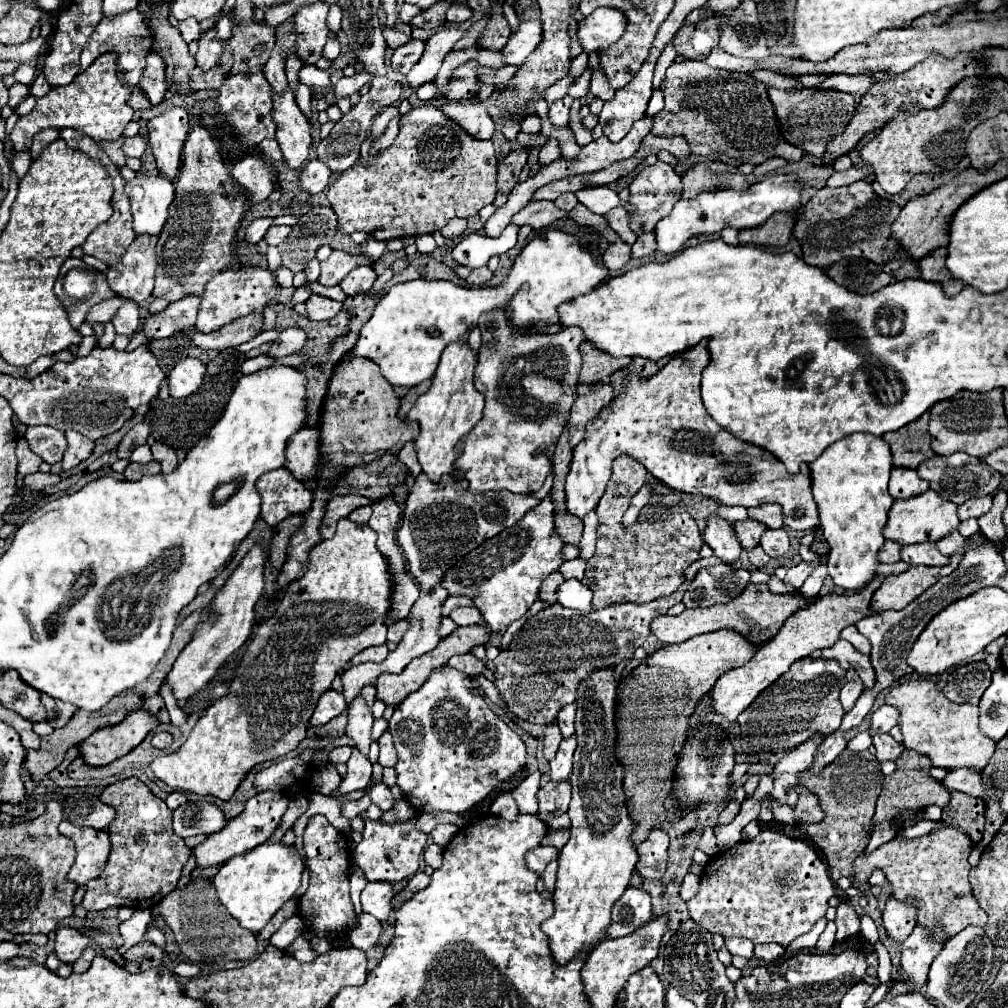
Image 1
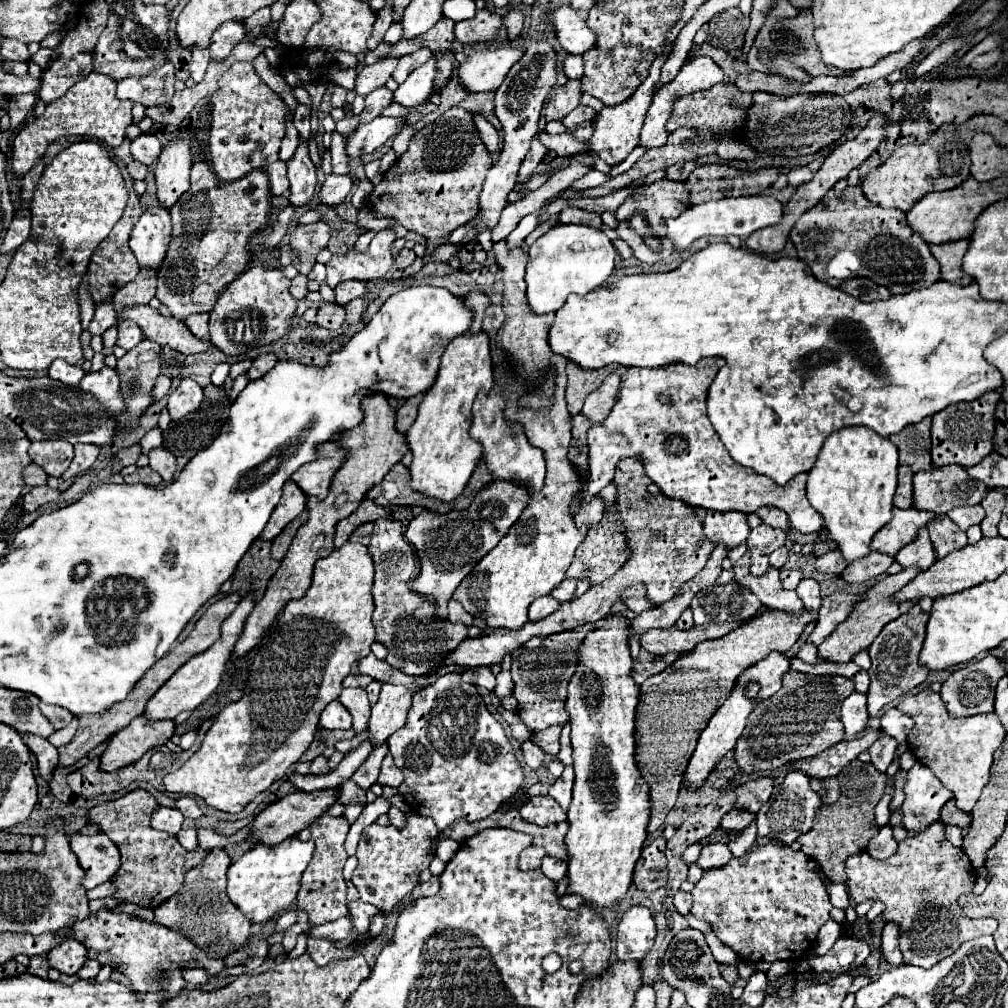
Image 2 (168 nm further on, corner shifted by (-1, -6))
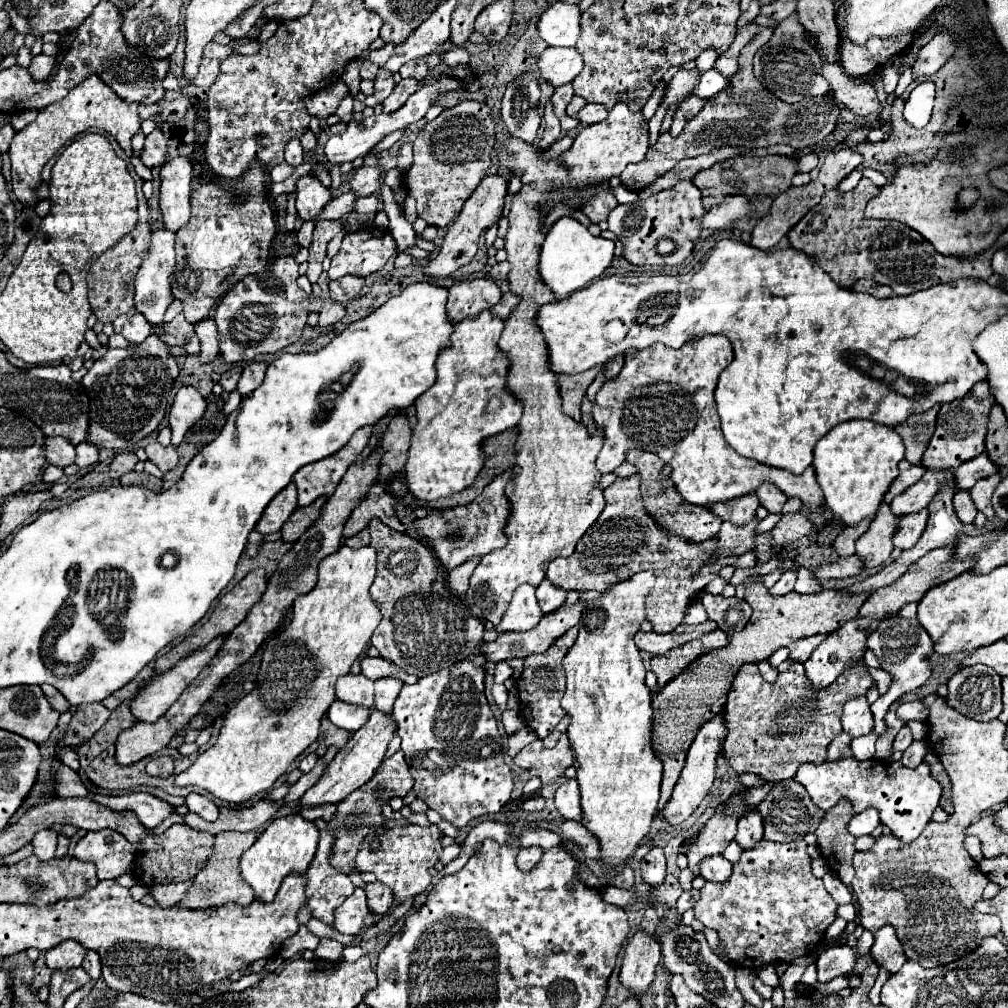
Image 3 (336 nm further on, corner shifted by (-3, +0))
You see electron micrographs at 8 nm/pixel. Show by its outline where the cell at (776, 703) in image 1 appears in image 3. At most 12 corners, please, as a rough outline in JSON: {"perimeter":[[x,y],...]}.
{"perimeter":[[743,664],[723,754],[773,782],[825,762],[843,704],[873,678],[853,666],[817,692],[801,664],[773,684]]}

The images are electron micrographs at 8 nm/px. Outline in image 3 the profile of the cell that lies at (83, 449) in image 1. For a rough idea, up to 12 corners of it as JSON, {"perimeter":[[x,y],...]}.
{"perimeter":[[91,442],[77,444],[77,460],[65,468],[75,474],[97,462],[99,448]]}

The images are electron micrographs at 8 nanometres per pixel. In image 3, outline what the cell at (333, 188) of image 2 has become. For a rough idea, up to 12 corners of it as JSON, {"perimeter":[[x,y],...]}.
{"perimeter":[[355,168],[347,176],[353,194],[371,196],[381,186],[379,168]]}

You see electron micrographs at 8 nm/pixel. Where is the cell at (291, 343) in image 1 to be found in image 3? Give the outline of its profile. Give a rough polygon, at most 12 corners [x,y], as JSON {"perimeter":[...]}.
{"perimeter":[[249,362],[237,390],[247,396],[265,378],[265,362]]}

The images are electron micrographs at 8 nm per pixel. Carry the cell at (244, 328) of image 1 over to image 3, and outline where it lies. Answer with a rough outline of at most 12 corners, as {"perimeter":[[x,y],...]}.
{"perimeter":[[183,314],[153,326],[169,346],[183,346],[187,354],[199,352],[193,324]]}

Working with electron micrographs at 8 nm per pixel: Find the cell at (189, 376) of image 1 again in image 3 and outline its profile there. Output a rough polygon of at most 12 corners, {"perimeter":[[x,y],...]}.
{"perimeter":[[181,386],[169,410],[171,444],[203,416],[205,398]]}

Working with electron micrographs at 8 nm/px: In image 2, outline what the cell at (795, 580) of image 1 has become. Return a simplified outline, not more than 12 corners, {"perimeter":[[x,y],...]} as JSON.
{"perimeter":[[839,550],[819,556],[819,572],[841,574],[847,560]]}

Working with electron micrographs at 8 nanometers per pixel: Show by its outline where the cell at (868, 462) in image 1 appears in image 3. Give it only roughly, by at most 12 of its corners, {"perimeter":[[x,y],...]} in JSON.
{"perimeter":[[847,420],[815,446],[827,508],[875,516],[899,476],[891,426]]}

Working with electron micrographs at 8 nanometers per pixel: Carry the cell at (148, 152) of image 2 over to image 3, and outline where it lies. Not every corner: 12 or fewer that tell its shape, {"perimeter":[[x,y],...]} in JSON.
{"perimeter":[[159,128],[145,138],[145,166],[165,164],[167,138]]}

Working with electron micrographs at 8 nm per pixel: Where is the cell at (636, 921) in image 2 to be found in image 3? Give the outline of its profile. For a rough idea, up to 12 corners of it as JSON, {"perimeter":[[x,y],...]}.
{"perimeter":[[639,928],[625,948],[621,982],[635,996],[655,978],[659,942]]}

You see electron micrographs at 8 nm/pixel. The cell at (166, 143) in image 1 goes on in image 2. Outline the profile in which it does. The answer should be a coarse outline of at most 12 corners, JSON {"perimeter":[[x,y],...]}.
{"perimeter":[[177,132],[155,166],[157,200],[173,208],[189,190],[189,134]]}

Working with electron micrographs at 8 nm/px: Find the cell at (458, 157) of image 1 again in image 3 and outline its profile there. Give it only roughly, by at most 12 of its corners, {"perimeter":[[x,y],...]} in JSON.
{"perimeter":[[463,100],[417,134],[403,182],[453,224],[491,166],[495,124]]}

